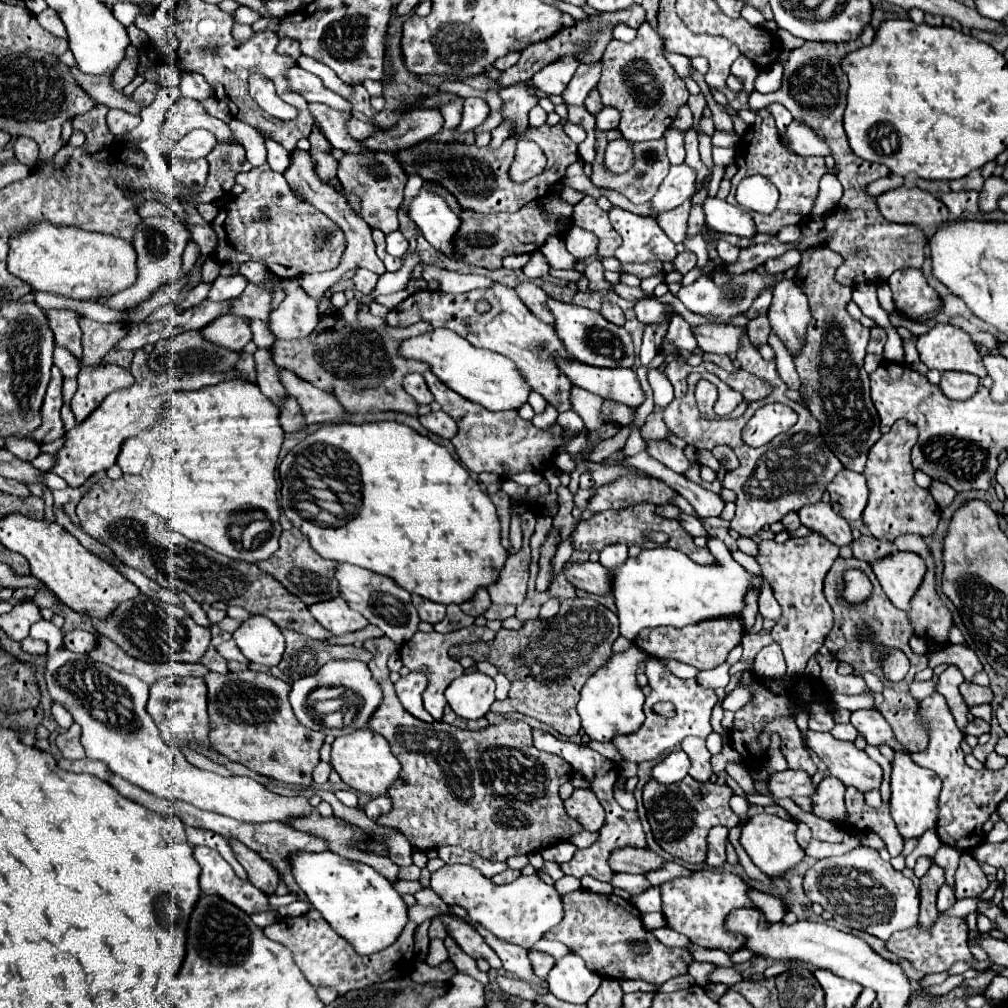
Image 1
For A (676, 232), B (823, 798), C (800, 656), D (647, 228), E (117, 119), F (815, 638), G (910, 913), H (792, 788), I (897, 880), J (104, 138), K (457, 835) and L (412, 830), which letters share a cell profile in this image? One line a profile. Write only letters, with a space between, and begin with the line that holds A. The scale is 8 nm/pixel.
A
B
C F
D
E
G I
H
J
K L

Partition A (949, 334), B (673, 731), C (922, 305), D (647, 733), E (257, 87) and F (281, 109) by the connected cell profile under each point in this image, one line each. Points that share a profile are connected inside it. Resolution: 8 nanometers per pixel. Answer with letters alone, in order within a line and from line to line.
A
B D
C
E F

